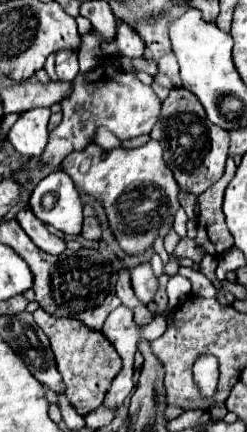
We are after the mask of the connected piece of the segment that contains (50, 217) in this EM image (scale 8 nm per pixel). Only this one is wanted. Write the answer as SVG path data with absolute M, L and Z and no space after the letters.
M62 170L38 182L30 196L30 210L38 220L54 226L66 236L80 236L82 232L82 202L74 182Z

